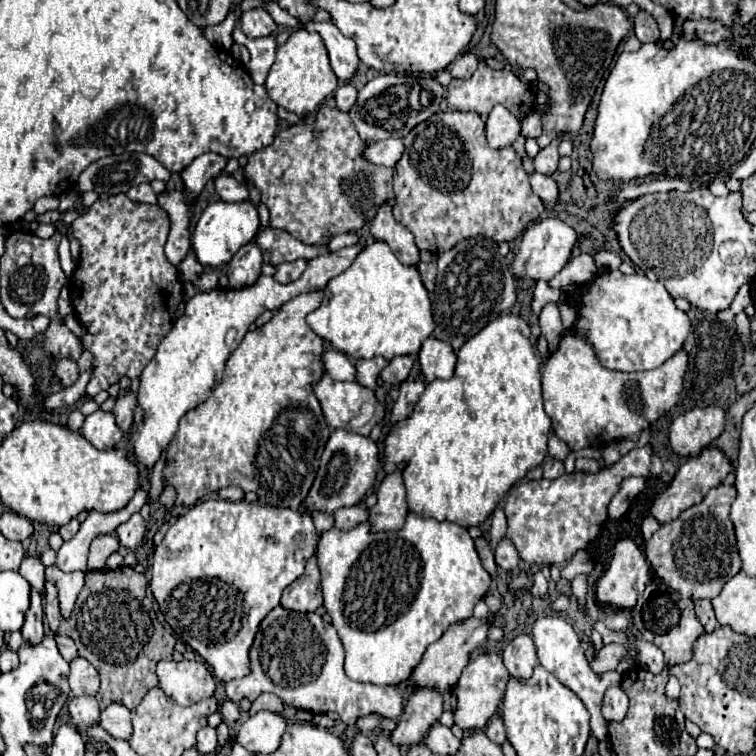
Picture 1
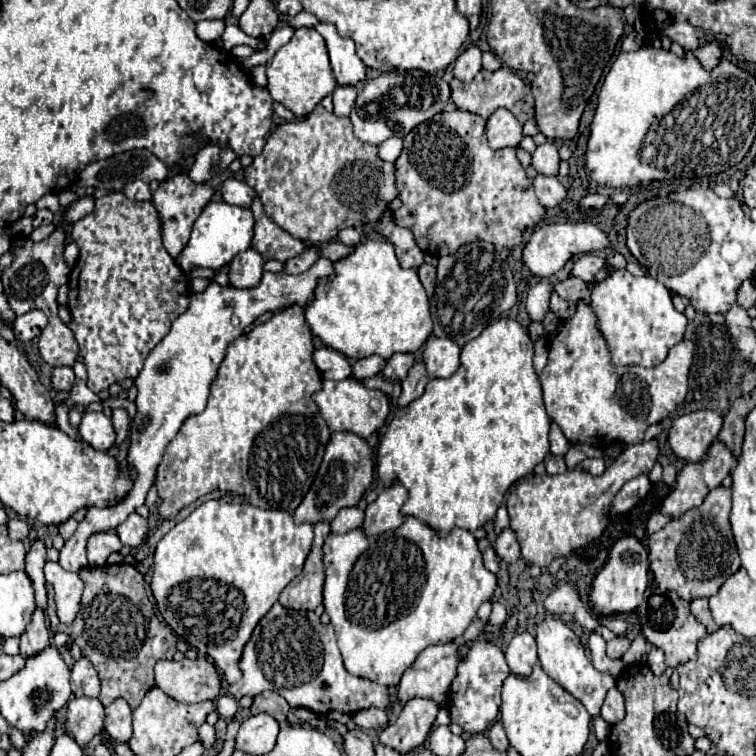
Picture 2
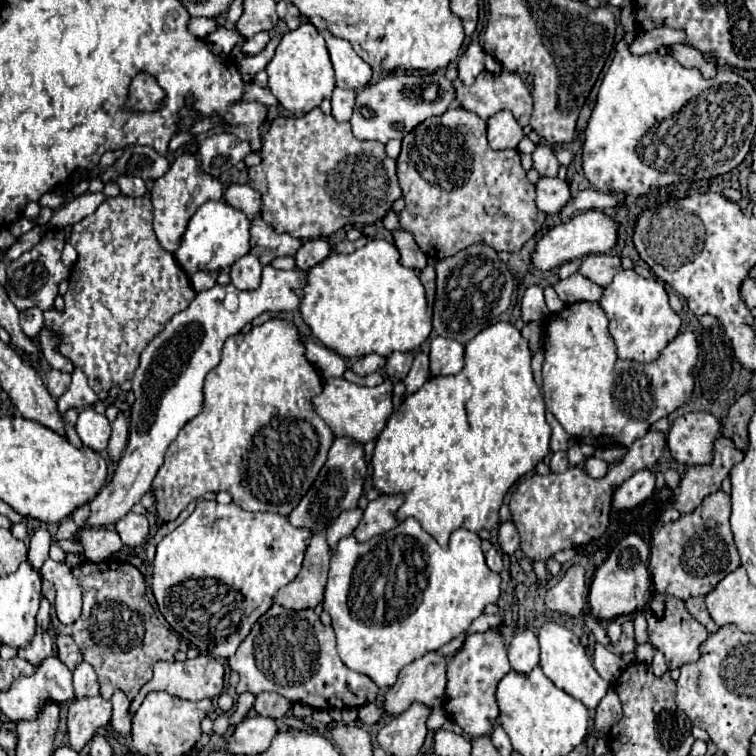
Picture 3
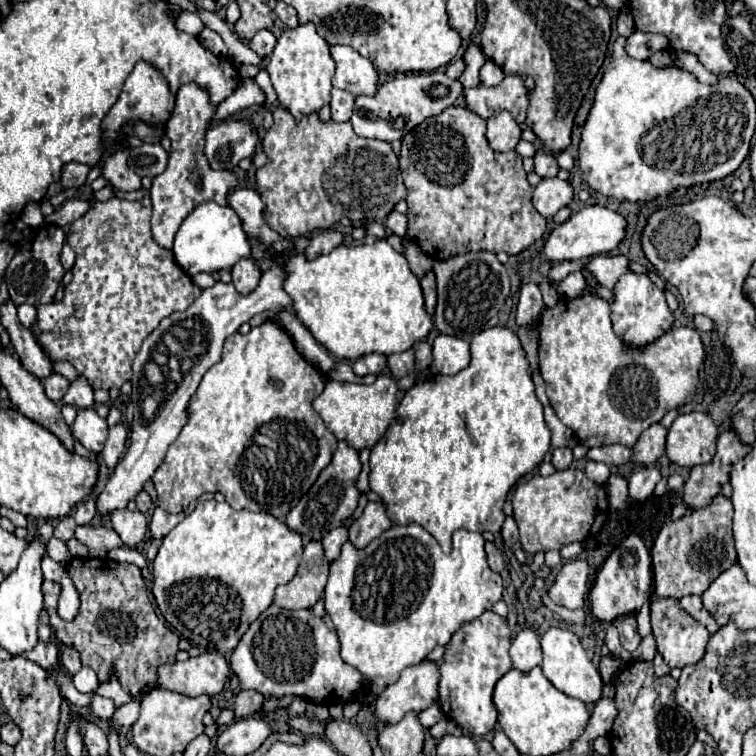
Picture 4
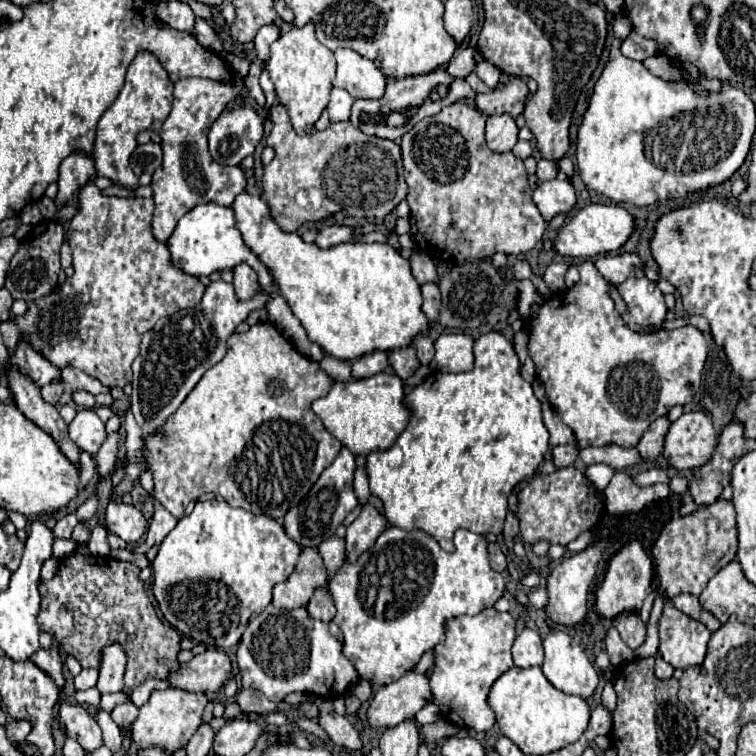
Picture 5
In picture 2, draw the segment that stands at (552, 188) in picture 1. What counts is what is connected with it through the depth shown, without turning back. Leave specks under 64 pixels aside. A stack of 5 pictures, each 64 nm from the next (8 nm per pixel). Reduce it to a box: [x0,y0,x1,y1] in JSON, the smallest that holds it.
[534,174,566,208]

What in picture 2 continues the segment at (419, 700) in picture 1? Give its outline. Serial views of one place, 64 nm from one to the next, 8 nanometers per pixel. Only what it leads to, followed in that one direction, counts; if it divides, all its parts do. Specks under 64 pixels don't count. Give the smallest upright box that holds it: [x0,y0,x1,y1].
[380,698,438,754]

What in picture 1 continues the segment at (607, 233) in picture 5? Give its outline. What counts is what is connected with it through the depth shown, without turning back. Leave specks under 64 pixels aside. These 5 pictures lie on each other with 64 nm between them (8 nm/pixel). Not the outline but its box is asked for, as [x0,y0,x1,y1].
[514,218,582,280]

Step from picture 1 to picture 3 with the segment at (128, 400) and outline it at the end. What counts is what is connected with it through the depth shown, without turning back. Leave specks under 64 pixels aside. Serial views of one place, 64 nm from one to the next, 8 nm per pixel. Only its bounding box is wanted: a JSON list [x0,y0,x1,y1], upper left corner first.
[108,412,128,462]

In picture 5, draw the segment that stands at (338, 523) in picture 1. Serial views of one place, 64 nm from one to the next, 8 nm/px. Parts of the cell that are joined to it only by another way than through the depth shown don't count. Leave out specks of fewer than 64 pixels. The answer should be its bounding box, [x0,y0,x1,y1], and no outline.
[318,538,344,578]

